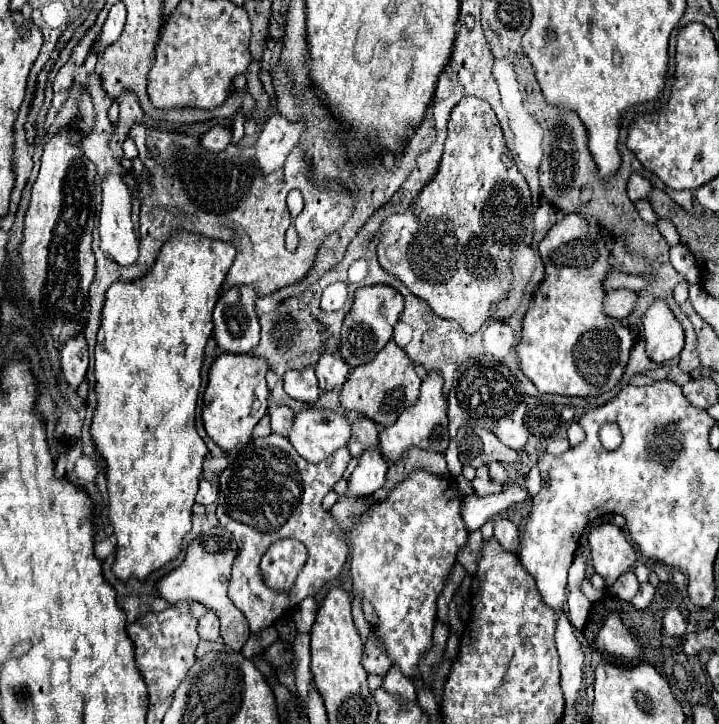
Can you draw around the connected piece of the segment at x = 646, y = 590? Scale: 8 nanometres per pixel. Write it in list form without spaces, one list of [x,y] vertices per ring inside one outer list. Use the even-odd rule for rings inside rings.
[[[647,581],[647,583],[641,583],[641,589],[639,589],[639,593],[635,595],[635,599],[631,603],[637,609],[645,609],[653,601],[653,597],[655,597],[655,587]]]

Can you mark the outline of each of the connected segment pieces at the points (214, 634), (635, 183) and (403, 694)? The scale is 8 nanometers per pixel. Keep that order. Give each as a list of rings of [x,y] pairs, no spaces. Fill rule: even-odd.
[[[209,609],[201,619],[199,619],[199,637],[207,641],[217,641],[219,639],[219,617],[213,609]]]
[[[633,175],[633,179],[629,179],[629,183],[627,183],[627,191],[629,191],[629,199],[633,203],[637,203],[641,199],[649,199],[653,185],[649,183],[649,179],[645,179],[641,175]]]
[[[391,667],[389,673],[385,675],[383,679],[383,689],[391,695],[395,695],[399,699],[399,703],[407,703],[407,701],[413,701],[417,699],[417,689],[415,689],[415,683],[401,675],[401,671],[397,671],[397,667]]]

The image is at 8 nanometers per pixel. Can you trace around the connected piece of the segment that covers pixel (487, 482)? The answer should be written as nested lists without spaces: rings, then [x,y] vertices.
[[[483,465],[483,467],[477,469],[477,477],[473,479],[473,489],[479,497],[487,497],[487,495],[503,491],[503,483],[493,481],[491,475],[489,475],[489,469]]]

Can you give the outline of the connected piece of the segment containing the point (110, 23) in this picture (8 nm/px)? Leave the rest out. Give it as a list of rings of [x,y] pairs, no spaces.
[[[117,1],[113,7],[111,7],[111,11],[109,11],[109,15],[107,15],[107,21],[105,21],[105,25],[103,25],[103,29],[101,29],[101,35],[97,37],[97,49],[93,51],[95,55],[99,55],[99,53],[103,53],[109,45],[113,45],[117,39],[119,39],[119,35],[121,35],[121,31],[123,31],[123,25],[125,25],[125,5],[121,3],[121,1]]]

